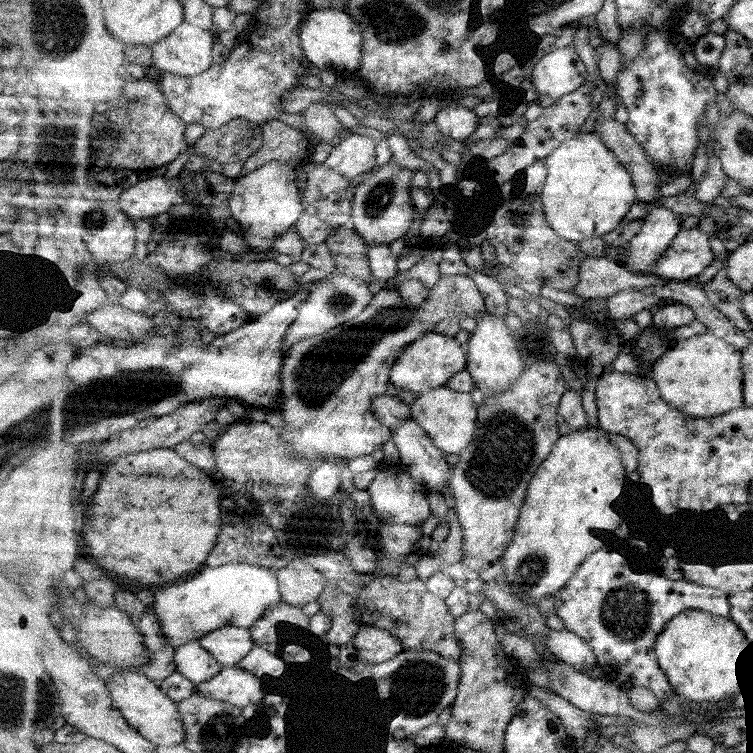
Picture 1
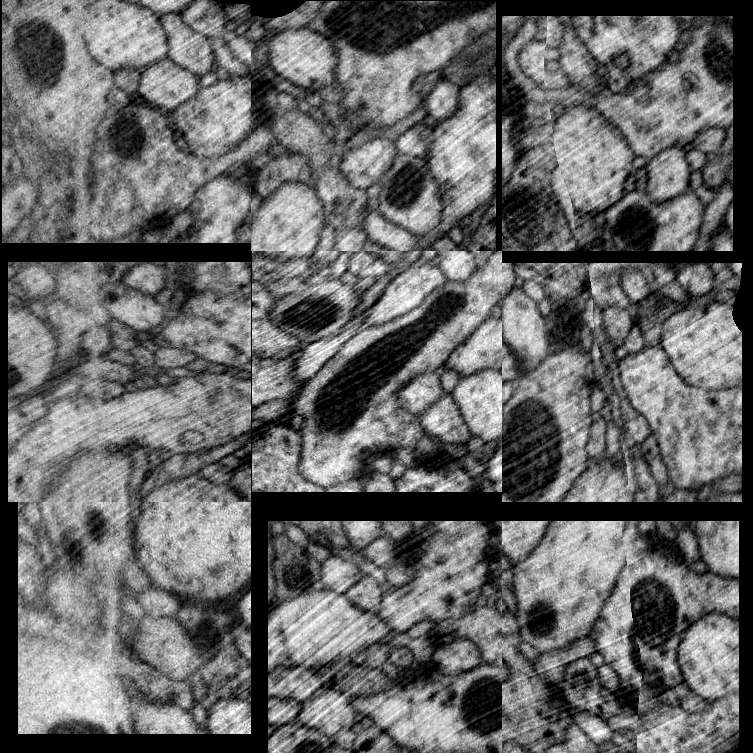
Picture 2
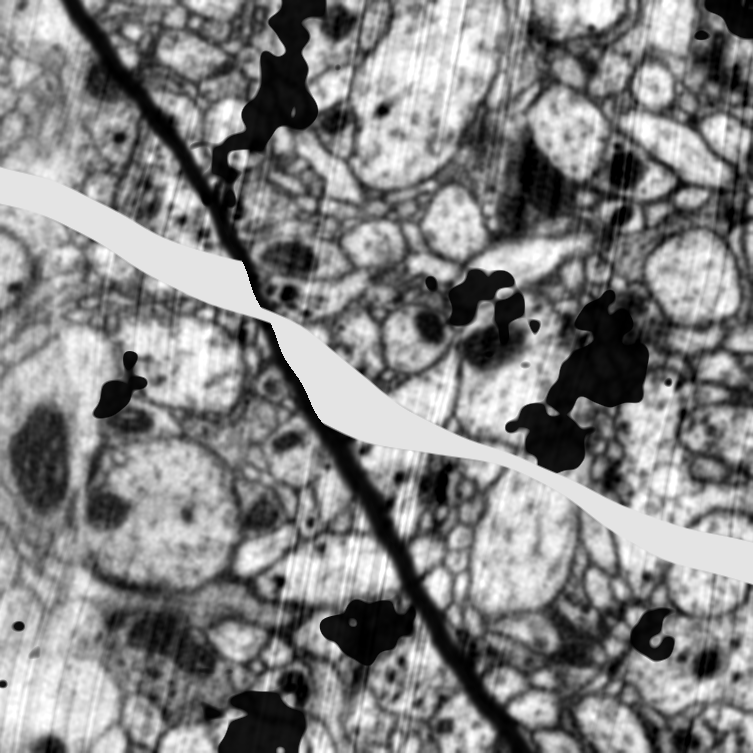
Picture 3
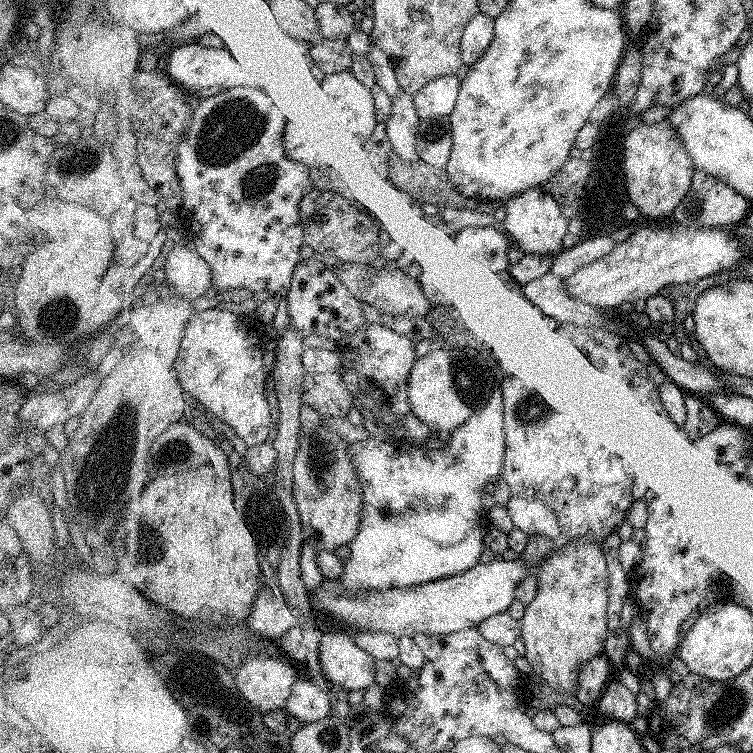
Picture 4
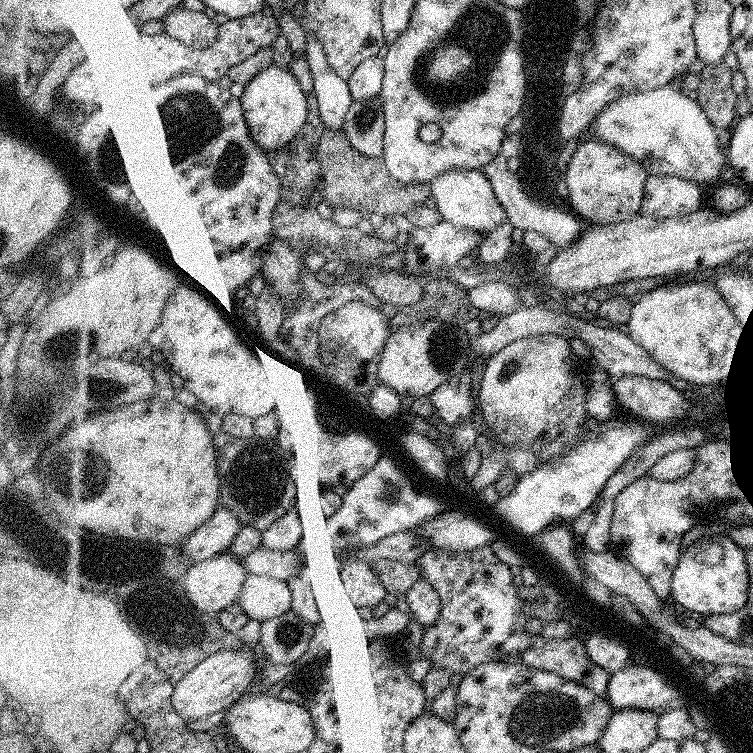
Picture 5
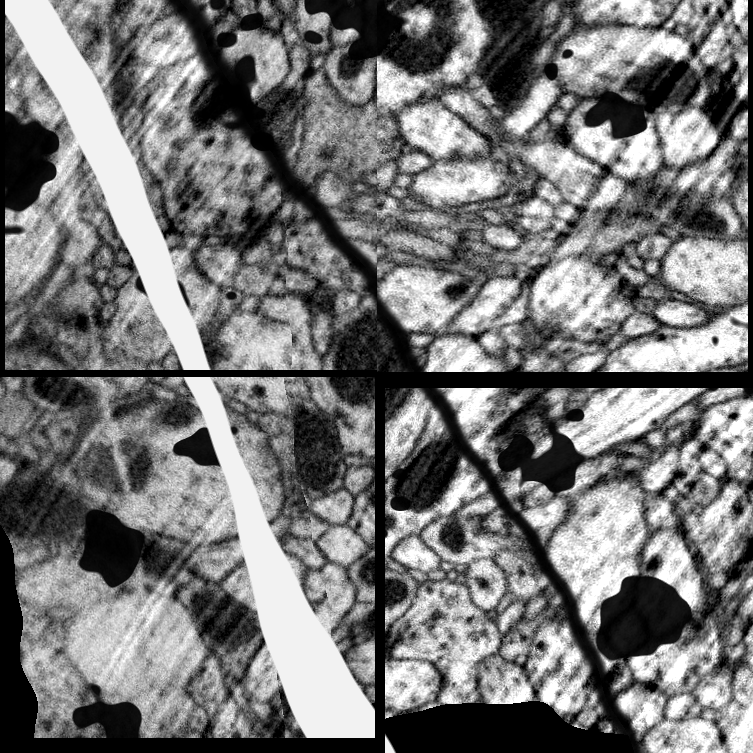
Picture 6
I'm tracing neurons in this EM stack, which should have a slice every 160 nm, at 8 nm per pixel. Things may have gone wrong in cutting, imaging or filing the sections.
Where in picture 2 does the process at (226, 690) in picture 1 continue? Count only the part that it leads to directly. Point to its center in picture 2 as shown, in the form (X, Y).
(329, 711)

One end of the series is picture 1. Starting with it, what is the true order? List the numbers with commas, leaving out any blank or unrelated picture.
1, 2, 3, 4, 5, 6

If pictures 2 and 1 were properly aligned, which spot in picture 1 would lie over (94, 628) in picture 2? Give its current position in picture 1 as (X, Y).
(22, 592)

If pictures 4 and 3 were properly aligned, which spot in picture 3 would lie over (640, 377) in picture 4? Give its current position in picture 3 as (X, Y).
(567, 346)

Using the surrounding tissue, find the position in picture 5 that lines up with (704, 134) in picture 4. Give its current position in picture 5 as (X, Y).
(656, 133)

